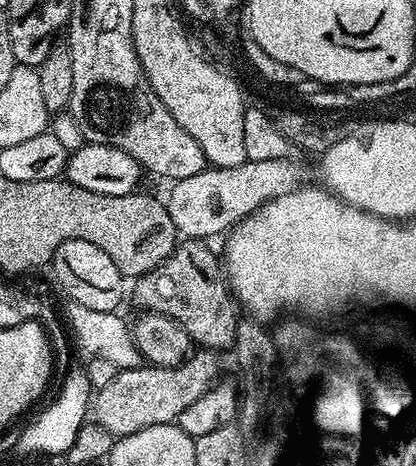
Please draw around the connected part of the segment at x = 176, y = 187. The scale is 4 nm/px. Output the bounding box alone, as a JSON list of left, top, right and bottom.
[166,159,305,239]

